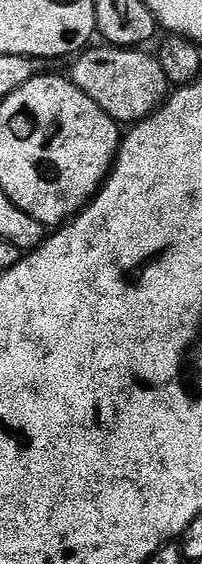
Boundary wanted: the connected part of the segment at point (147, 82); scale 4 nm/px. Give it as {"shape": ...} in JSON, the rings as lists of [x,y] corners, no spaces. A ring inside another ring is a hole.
{"shape":[[[94,44],[73,59],[74,67],[68,71],[68,77],[76,84],[76,88],[80,88],[80,92],[96,100],[96,104],[100,104],[100,108],[104,108],[104,112],[108,112],[108,116],[112,116],[115,122],[137,124],[156,113],[172,90],[170,82],[164,76],[164,68],[160,68],[157,57],[153,53],[145,54],[146,52],[142,48]]]}

